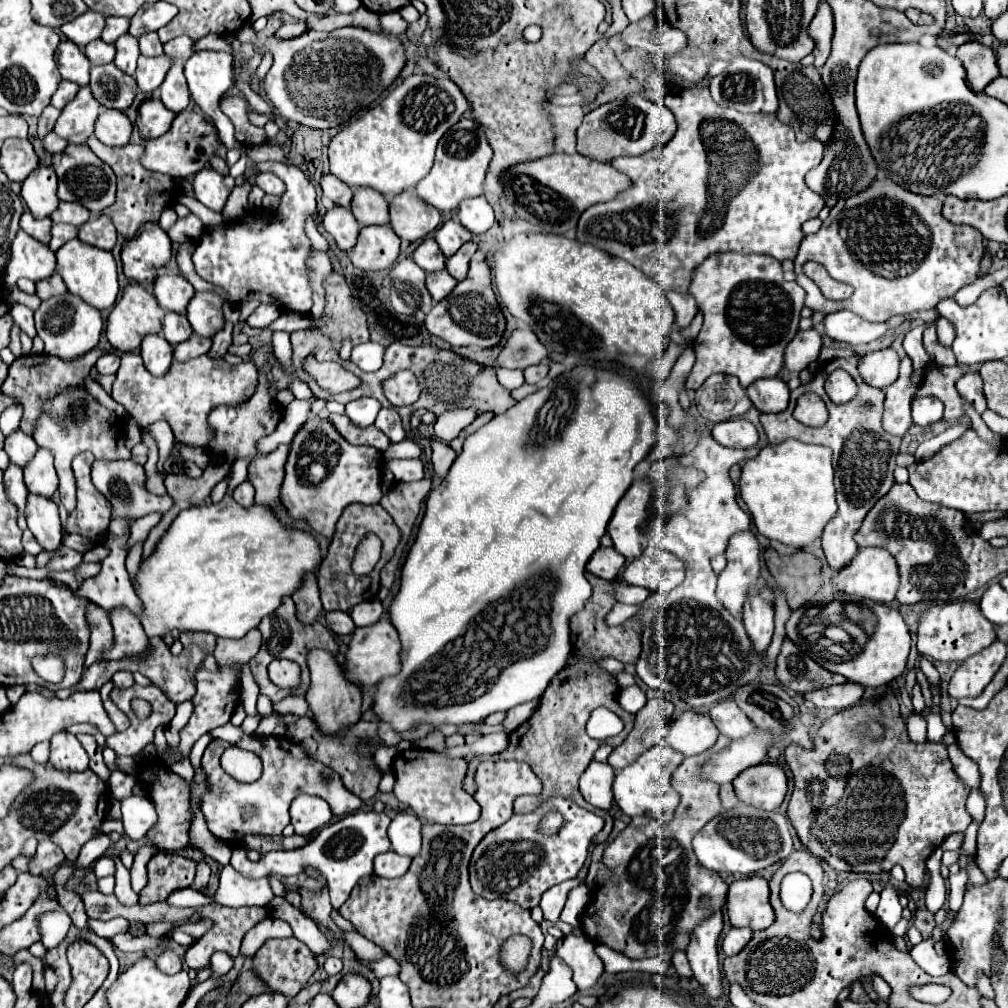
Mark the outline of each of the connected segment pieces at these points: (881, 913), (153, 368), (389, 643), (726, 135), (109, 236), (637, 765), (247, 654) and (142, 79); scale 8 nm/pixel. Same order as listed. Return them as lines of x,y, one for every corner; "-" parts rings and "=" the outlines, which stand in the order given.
883,888
881,890
881,902
879,902
875,916
881,920
881,924
887,930
893,930
897,926
897,922
901,920
901,912
903,912
903,908
899,904
897,890
895,888
=
147,334
141,340
141,358
145,368
159,376
165,374
173,362
173,346
161,334
=
381,618
373,626
355,628
353,640
349,644
345,658
347,658
347,674
345,674
347,680
355,678
355,684
361,684
361,686
371,686
387,676
399,674
399,670
401,670
401,642
399,642
399,634
397,634
395,626
387,618
=
689,86
689,88
683,88
679,92
671,92
665,96
665,104
669,106
669,110
675,114
677,118
677,132
675,136
661,148
657,150
651,150
651,152
645,152
641,156
619,156
615,160
611,160
611,166
617,168
619,172
627,174
631,178
631,186
627,190
623,190
621,194
617,194
613,200
609,202
601,202
601,204
593,204
591,208
587,208
581,218
579,218
579,226
577,226
577,240
581,242
591,242
595,246
599,246
601,250
613,254
613,256
619,256
623,260
627,260
629,264
633,264
637,270
641,270
643,274
647,274
651,280
655,280
663,292
669,292
669,290
675,290
675,292
681,292
685,294
687,292
687,286
689,286
689,280
691,280
691,274
693,270
709,256
709,254
715,254
715,252
743,252
743,254
749,254
749,252
757,252
757,254
767,254
767,256
773,256
777,258
779,262
783,260
793,260
797,256
797,248
803,240
803,232
801,232
801,224
805,220
811,220
811,218
817,218
819,210
825,206
823,198
819,194
815,194
813,190
809,190
805,186
805,174
815,168
821,158
823,158
823,144
809,136
805,142
803,140
797,140
795,136
795,130
789,126
789,124
783,124
777,114
743,114
743,112
737,112
735,108
727,108
727,106
719,106
713,102
711,94
709,94
709,88
707,86
=
97,214
97,216
91,216
83,226
79,226
79,236
77,238
81,242
91,244
91,246
111,250
115,246
117,232
115,232
115,226
113,226
109,216
=
665,742
645,750
633,764
625,766
615,774
613,780
613,796
617,806
627,816
653,816
661,822
669,822
675,806
679,804
679,794
671,788
671,776
677,766
683,762
683,754
669,748
=
251,630
249,634
245,634
241,640
225,640
225,638
217,638
217,646
215,646
215,658
217,662
249,662
251,656
261,648
261,634
259,630
=
163,54
157,58
147,58
147,56
139,56
139,64
137,64
137,72
135,72
135,80
141,92
155,92
161,82
165,80
165,74
171,68
171,56

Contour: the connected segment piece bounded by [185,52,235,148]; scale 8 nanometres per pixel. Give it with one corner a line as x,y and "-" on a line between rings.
197,52
185,62
185,78
187,78
193,100
212,118
222,144
226,148
231,148
231,139
227,140
227,134
235,133
234,126
219,109
219,98
233,84
233,56
229,52

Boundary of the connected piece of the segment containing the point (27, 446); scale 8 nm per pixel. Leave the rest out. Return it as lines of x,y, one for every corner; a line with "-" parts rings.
17,428
13,434
5,438
5,452
9,454
9,460
21,468
33,458
35,450
37,450
37,444
33,436
25,434
21,428

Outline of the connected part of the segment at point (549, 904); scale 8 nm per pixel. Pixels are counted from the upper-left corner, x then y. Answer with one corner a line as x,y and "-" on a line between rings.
573,878
573,880
567,880
567,882
561,882
559,886
553,886
551,890
547,890
547,894
541,896
541,910
545,914
545,920
551,920
551,922
557,922
559,920
559,914
567,902
567,896
569,892
579,886
579,880

